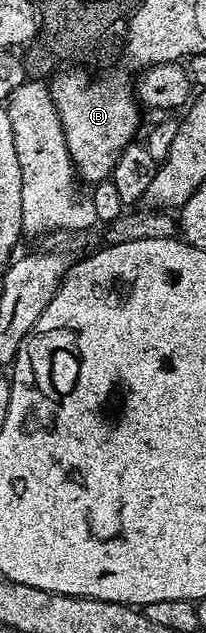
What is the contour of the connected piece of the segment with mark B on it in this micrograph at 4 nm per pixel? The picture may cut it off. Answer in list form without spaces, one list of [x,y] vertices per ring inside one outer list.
[[[69,75],[56,79],[48,85],[48,92],[57,107],[62,120],[63,134],[66,136],[66,146],[69,151],[76,175],[86,180],[89,186],[110,179],[115,162],[119,162],[119,154],[128,144],[134,143],[137,132],[138,101],[134,93],[127,87],[111,81],[88,81],[83,76]]]

